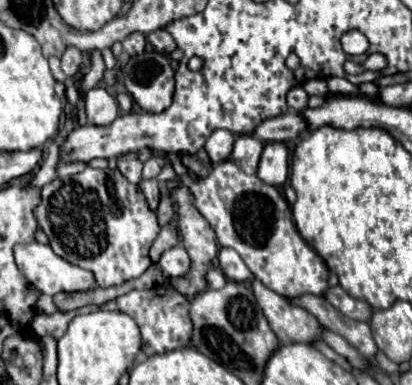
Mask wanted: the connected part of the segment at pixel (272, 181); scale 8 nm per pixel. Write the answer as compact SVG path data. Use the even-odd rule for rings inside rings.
M268 142L264 145L258 177L268 185L284 185L288 179L288 149L284 142Z

